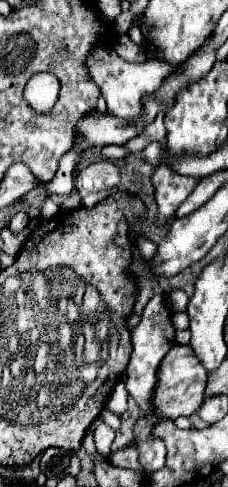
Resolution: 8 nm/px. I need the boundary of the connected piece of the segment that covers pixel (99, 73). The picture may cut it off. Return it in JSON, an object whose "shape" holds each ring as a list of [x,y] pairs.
{"shape":[[[101,47],[101,51],[93,51],[93,55],[89,55],[89,63],[87,63],[87,69],[93,77],[93,81],[101,87],[101,93],[107,101],[107,109],[117,115],[117,117],[123,117],[123,119],[129,119],[129,121],[137,121],[143,117],[145,113],[145,107],[143,107],[143,99],[157,93],[159,87],[173,75],[179,71],[177,65],[169,65],[165,61],[159,61],[159,59],[149,59],[147,63],[129,63],[129,61],[123,61],[115,49],[111,47]]]}

